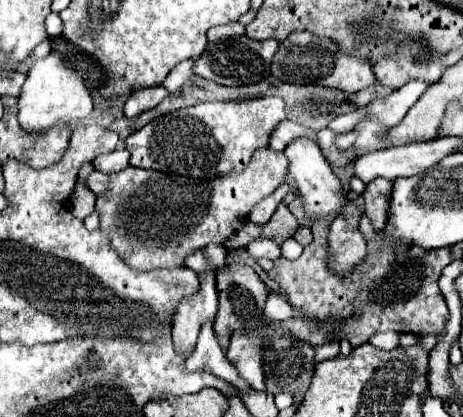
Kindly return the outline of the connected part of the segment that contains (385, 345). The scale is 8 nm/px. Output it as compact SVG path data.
M379 333L379 335L375 335L375 337L369 339L369 343L373 347L377 347L377 349L395 349L397 341L399 341L397 333Z

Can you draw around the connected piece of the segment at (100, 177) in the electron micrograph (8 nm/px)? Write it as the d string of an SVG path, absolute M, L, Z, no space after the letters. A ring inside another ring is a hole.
M94 170L88 178L87 185L91 189L91 191L95 193L95 195L99 195L99 193L103 193L103 191L105 191L107 187L106 183L108 182L108 180L108 175Z

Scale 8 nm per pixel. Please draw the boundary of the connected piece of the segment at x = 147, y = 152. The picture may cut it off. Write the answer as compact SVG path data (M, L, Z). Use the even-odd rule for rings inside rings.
M259 97L259 99L247 99L247 101L219 101L219 103L199 103L193 107L177 109L173 113L165 113L145 127L133 131L127 137L127 149L131 153L131 165L133 167L143 167L143 169L153 169L153 171L163 171L163 173L177 173L177 175L187 175L187 177L197 177L197 179L215 179L231 173L241 173L249 161L251 155L267 147L269 137L279 125L279 121L285 121L285 103L281 97Z

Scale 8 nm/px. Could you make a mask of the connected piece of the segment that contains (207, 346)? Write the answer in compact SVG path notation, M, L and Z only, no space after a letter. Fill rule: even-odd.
M205 325L199 333L199 341L197 341L197 349L195 353L187 359L187 371L207 371L213 373L229 383L233 383L235 387L239 387L241 391L245 391L249 385L239 377L239 373L235 373L235 367L227 361L225 353L221 351L215 333L213 333L213 325Z

